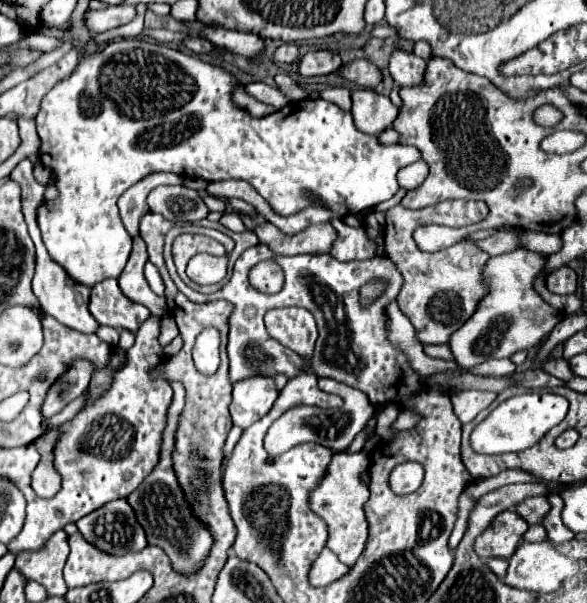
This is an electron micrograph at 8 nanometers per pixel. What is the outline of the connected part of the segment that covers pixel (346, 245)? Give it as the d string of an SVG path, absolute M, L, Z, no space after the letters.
M332 221L338 231L338 239L330 251L338 261L354 259L372 259L376 257L376 241L364 233L364 227L350 227L344 221Z

